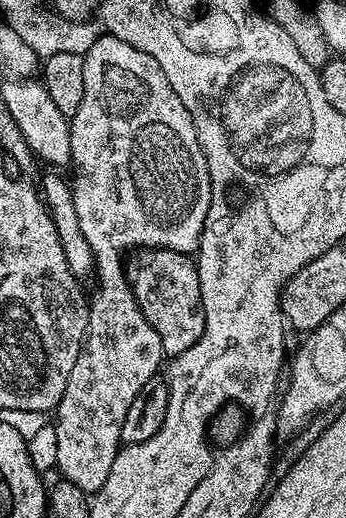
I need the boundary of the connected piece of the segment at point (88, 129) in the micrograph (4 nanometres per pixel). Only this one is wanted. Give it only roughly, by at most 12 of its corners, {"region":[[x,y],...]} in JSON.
{"region":[[102,36],[70,117],[95,252],[55,460],[94,494],[164,363],[123,255],[194,253],[195,119],[145,50]]}

